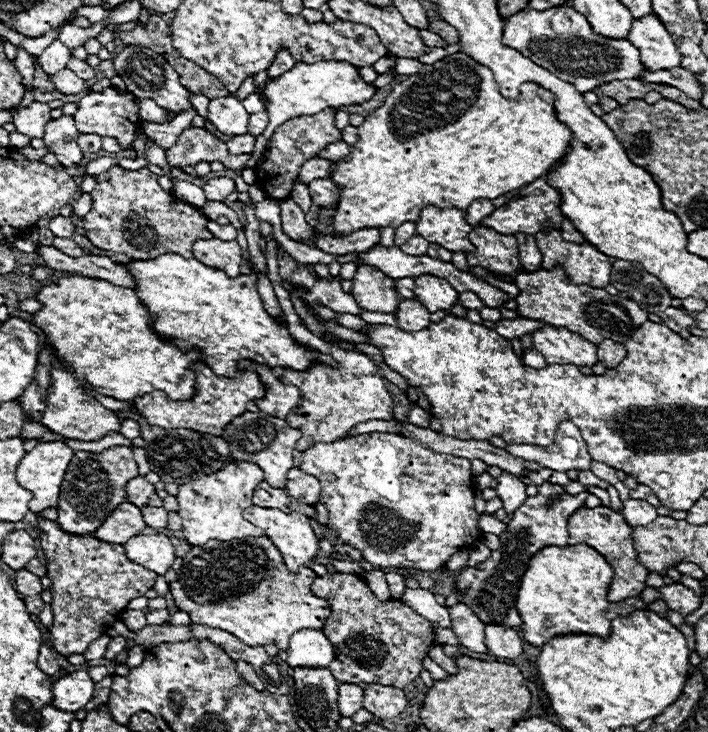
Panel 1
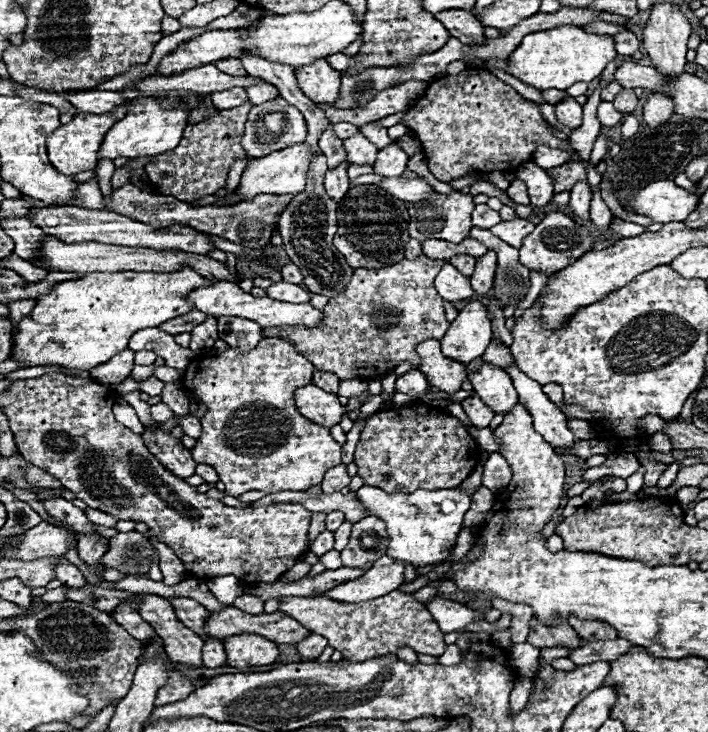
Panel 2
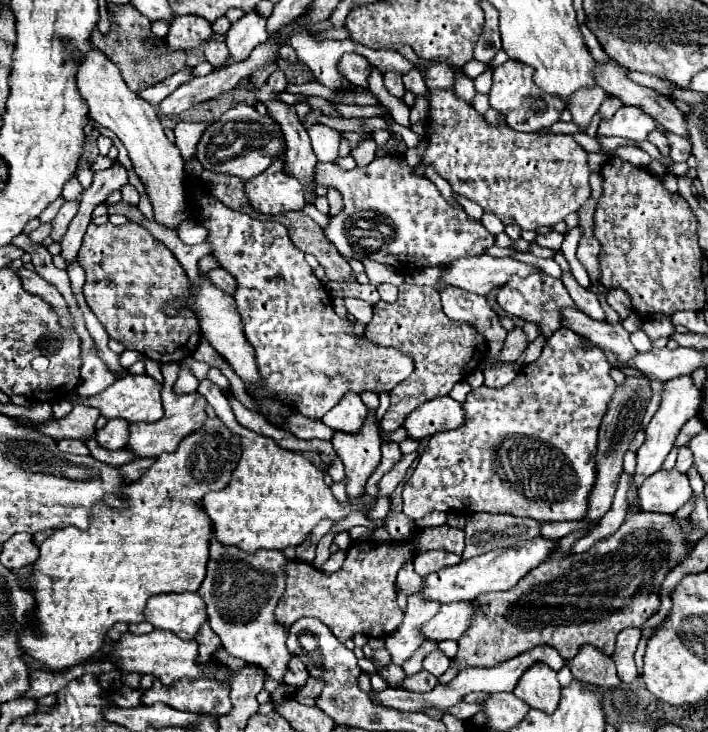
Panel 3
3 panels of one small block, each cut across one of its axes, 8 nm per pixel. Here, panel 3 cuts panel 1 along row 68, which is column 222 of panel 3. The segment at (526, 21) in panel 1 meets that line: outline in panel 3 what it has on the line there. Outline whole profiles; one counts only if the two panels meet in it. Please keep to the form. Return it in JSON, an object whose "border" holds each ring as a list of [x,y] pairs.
{"border":[[[212,538],[208,574],[198,590],[208,608],[208,622],[212,630],[220,636],[224,650],[234,656],[254,664],[260,664],[268,678],[282,682],[288,670],[290,652],[286,648],[286,630],[280,624],[274,624],[274,604],[286,588],[286,576],[282,566],[286,558],[282,552],[262,550],[254,556],[238,552],[236,548],[222,548]]]}

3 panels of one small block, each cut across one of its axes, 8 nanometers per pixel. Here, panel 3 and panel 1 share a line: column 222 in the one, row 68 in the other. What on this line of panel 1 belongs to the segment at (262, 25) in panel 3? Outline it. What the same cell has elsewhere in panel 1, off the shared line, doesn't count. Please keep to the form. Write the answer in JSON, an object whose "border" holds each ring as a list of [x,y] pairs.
{"border":[[[64,68],[64,70],[60,70],[60,72],[52,74],[52,76],[48,76],[48,80],[62,94],[80,94],[80,92],[84,92],[84,80],[78,78],[76,74],[72,74],[68,68]]]}

